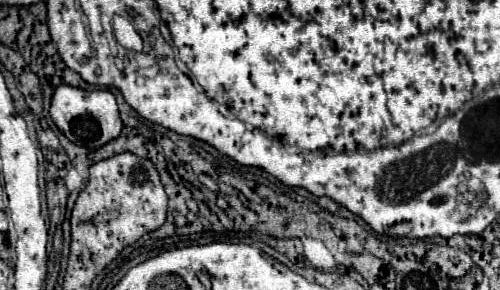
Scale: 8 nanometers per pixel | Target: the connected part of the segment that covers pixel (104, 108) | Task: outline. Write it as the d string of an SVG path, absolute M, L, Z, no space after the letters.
M58 85L54 95L52 95L50 115L56 123L56 127L72 143L88 147L88 149L100 149L108 141L116 139L122 131L122 121L120 121L120 115L118 115L118 103L116 103L116 97L108 89L84 91L80 87Z

